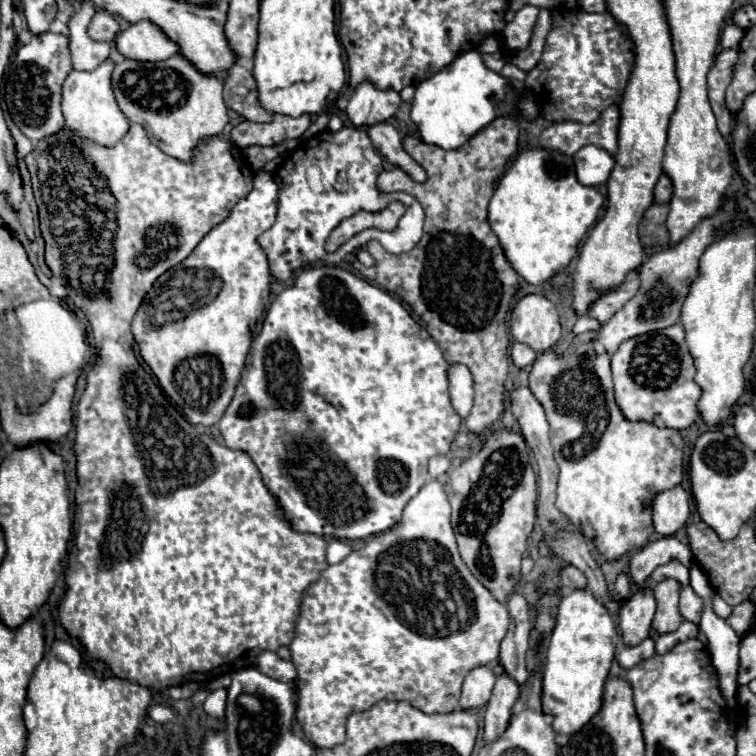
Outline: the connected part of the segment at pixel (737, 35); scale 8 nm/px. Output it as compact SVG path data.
M728 24L728 26L722 30L720 44L722 44L722 48L738 48L742 36L744 36L744 30L742 30L742 28L738 28L736 24Z

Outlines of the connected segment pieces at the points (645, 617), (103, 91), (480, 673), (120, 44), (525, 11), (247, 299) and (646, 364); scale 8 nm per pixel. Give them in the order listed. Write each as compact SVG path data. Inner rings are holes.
M648 586L636 590L628 600L624 600L618 620L624 644L628 646L640 644L640 640L644 640L650 634L654 612L656 612L656 598L652 588Z
M106 60L104 64L100 64L100 68L96 68L92 72L72 70L62 86L62 92L64 92L62 114L66 120L66 128L76 132L84 140L90 140L90 142L96 142L96 144L108 146L108 148L116 146L130 130L130 122L120 112L112 86L110 86L112 68L114 68L114 64L110 60Z
M480 666L474 668L462 686L462 698L460 698L460 708L462 710L478 710L488 704L494 688L494 676L490 666Z
M140 20L116 36L116 50L124 58L160 62L178 54L178 46L148 20Z
M522 6L514 20L510 24L506 24L504 32L502 32L502 42L506 48L510 50L522 50L528 46L528 40L532 36L532 28L538 20L538 12L540 8L536 6Z
M258 172L252 192L232 208L224 222L200 240L184 262L156 280L132 320L132 334L142 360L156 374L162 390L182 408L190 424L214 426L222 418L250 350L252 324L270 302L270 270L266 254L258 246L258 236L274 224L276 192L278 188L270 172ZM204 354L218 360L224 380L216 388L186 388L184 392L174 376L180 360Z
M674 324L664 330L654 330L640 334L636 338L624 340L612 356L612 376L614 394L620 410L628 420L644 420L666 428L688 428L698 412L696 402L702 394L700 386L694 382L694 362L684 340L682 324Z

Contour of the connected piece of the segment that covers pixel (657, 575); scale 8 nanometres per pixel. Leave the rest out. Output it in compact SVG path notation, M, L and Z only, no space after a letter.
M670 560L670 562L662 564L662 566L658 566L658 568L652 572L650 578L652 578L654 582L660 582L660 580L664 580L664 578L676 578L676 580L680 580L682 586L686 586L686 584L688 584L688 568L686 568L682 562L678 562L678 560Z

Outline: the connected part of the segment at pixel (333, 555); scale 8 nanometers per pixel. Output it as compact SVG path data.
M332 540L330 544L328 544L328 550L326 550L326 560L328 560L328 564L338 564L338 562L342 562L348 554L352 552L352 548L344 542L344 540Z

